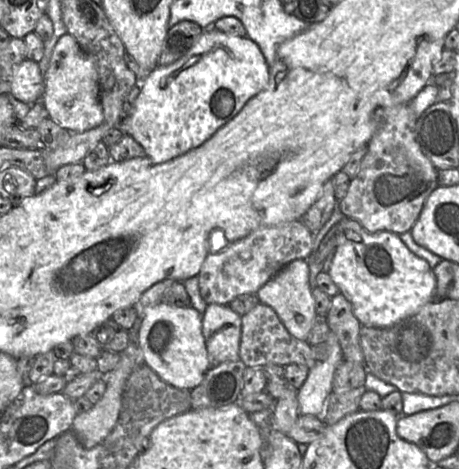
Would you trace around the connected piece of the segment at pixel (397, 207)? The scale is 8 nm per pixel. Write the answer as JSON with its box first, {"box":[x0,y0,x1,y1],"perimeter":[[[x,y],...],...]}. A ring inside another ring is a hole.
{"box":[338,103,439,234],"perimeter":[[[410,103],[400,104],[392,107],[381,107],[377,108],[374,112],[374,117],[376,121],[376,131],[374,132],[371,140],[367,145],[367,153],[364,156],[359,172],[355,178],[350,181],[350,185],[346,196],[339,200],[338,207],[340,207],[342,213],[345,217],[349,217],[357,221],[362,228],[364,228],[369,233],[376,233],[380,231],[389,231],[396,234],[402,234],[411,230],[415,222],[417,221],[423,206],[429,197],[429,195],[439,186],[438,185],[438,169],[432,164],[432,162],[424,155],[419,143],[416,140],[416,123],[419,116],[416,116],[411,110]]]}

